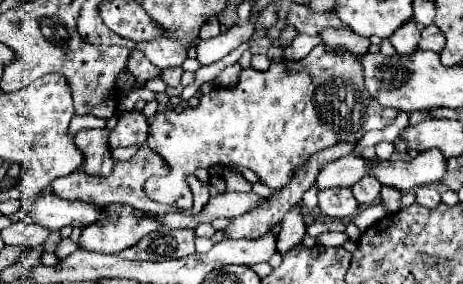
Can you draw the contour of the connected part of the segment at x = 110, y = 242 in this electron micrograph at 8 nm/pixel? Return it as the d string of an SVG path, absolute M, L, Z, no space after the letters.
M111 203L101 207L103 217L87 225L81 233L79 247L101 253L119 253L133 247L151 231L157 231L161 223L131 205Z

